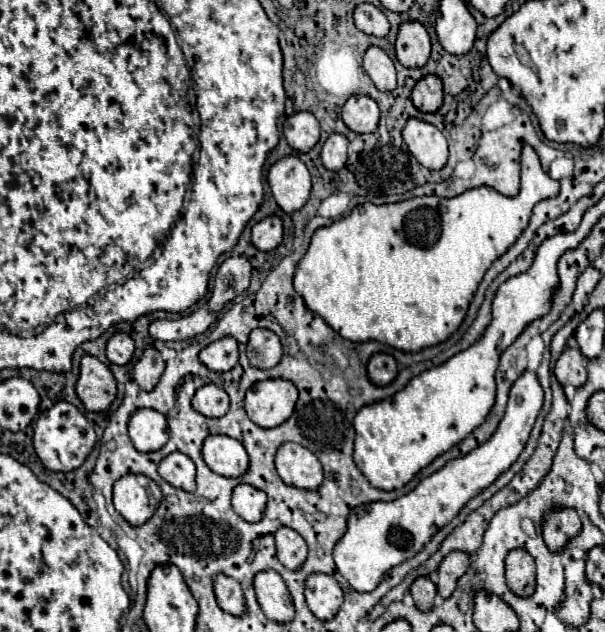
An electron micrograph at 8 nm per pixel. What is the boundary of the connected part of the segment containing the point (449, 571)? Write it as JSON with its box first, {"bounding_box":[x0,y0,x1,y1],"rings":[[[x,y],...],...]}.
{"bounding_box":[438,551,470,597],"rings":[[[452,551],[442,559],[438,567],[438,593],[442,597],[452,595],[458,577],[468,569],[468,565],[470,565],[470,555],[464,551]]]}

